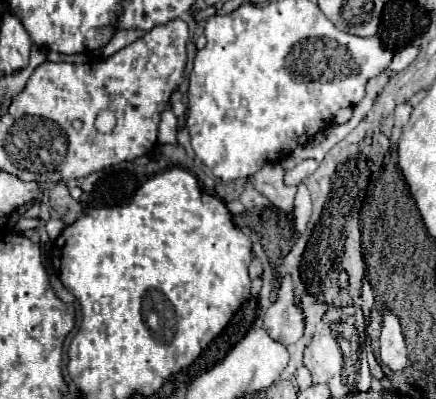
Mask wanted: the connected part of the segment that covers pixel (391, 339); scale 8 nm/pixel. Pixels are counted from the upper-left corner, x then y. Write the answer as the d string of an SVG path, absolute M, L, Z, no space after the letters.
M382 309L382 331L380 331L380 361L392 371L406 367L408 351L400 331L398 317L388 309Z

